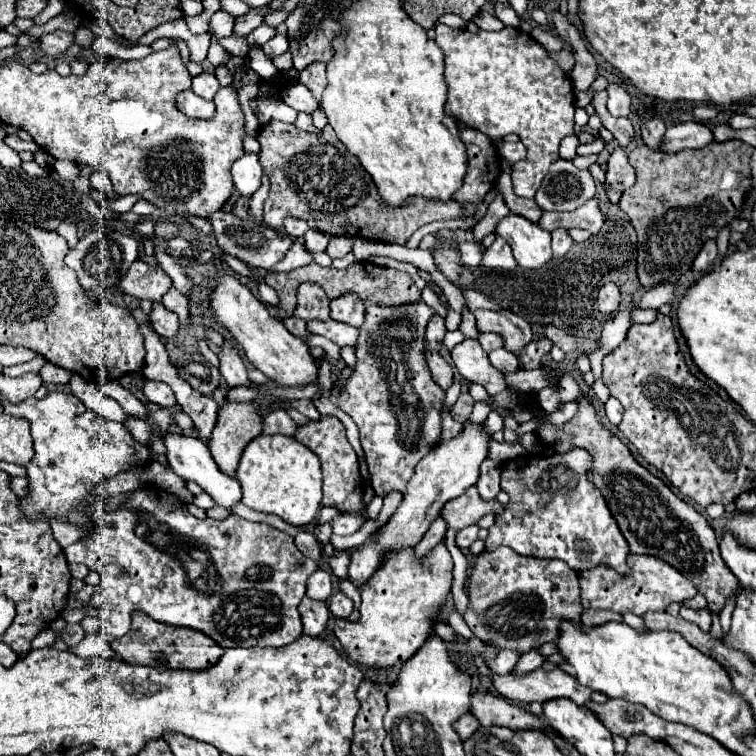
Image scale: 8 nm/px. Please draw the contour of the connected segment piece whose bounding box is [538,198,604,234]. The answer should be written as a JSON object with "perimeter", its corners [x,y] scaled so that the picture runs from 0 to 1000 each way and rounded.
{"perimeter":[[[780,262],[775,270],[762,275],[759,280],[720,280],[712,291],[712,299],[730,307],[735,302],[772,302],[783,310],[791,310],[799,296],[799,286],[788,262]]]}

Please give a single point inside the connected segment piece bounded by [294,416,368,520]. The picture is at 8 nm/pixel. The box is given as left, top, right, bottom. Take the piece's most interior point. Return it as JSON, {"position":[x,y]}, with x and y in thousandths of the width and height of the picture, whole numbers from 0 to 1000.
{"position":[431,578]}

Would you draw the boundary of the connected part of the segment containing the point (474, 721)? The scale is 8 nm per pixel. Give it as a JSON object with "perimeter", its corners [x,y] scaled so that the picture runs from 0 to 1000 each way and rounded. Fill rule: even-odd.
{"perimeter":[[[614,944],[614,947],[603,955],[603,966],[606,966],[606,971],[608,971],[611,979],[622,976],[632,963],[635,963],[635,955],[632,955],[632,950],[630,950],[627,944]]]}

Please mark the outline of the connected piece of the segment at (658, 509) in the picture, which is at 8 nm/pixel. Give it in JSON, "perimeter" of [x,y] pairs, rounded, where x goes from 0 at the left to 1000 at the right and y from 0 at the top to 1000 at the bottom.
{"perimeter":[[[767,526],[765,548],[754,558],[746,563],[714,561],[709,574],[720,587],[730,590],[741,601],[762,590],[775,593],[783,601],[786,614],[778,632],[802,659],[828,717],[833,720],[833,730],[860,733],[886,743],[918,770],[921,780],[937,794],[937,807],[944,812],[952,812],[960,796],[976,786],[979,770],[966,759],[966,754],[960,754],[950,728],[950,712],[934,685],[918,669],[897,659],[873,632],[849,619],[833,601],[831,590],[794,561],[786,537],[775,526]]]}

